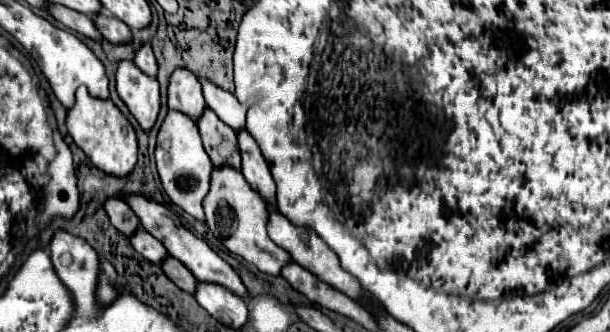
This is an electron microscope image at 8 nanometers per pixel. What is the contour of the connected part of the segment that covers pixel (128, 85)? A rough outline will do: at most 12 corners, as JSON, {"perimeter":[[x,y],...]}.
{"perimeter":[[120,60],[116,90],[142,130],[160,110],[158,80]]}

